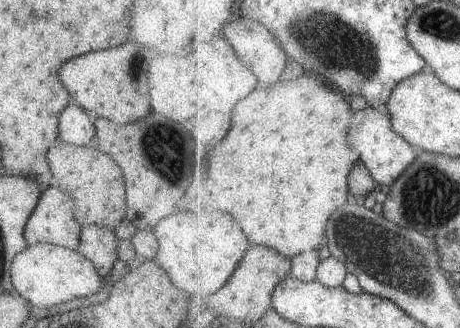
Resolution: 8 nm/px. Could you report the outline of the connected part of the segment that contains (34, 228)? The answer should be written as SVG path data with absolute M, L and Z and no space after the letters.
M55 185L41 190L39 202L25 223L23 238L27 246L49 243L77 249L80 226L73 217L73 199Z

